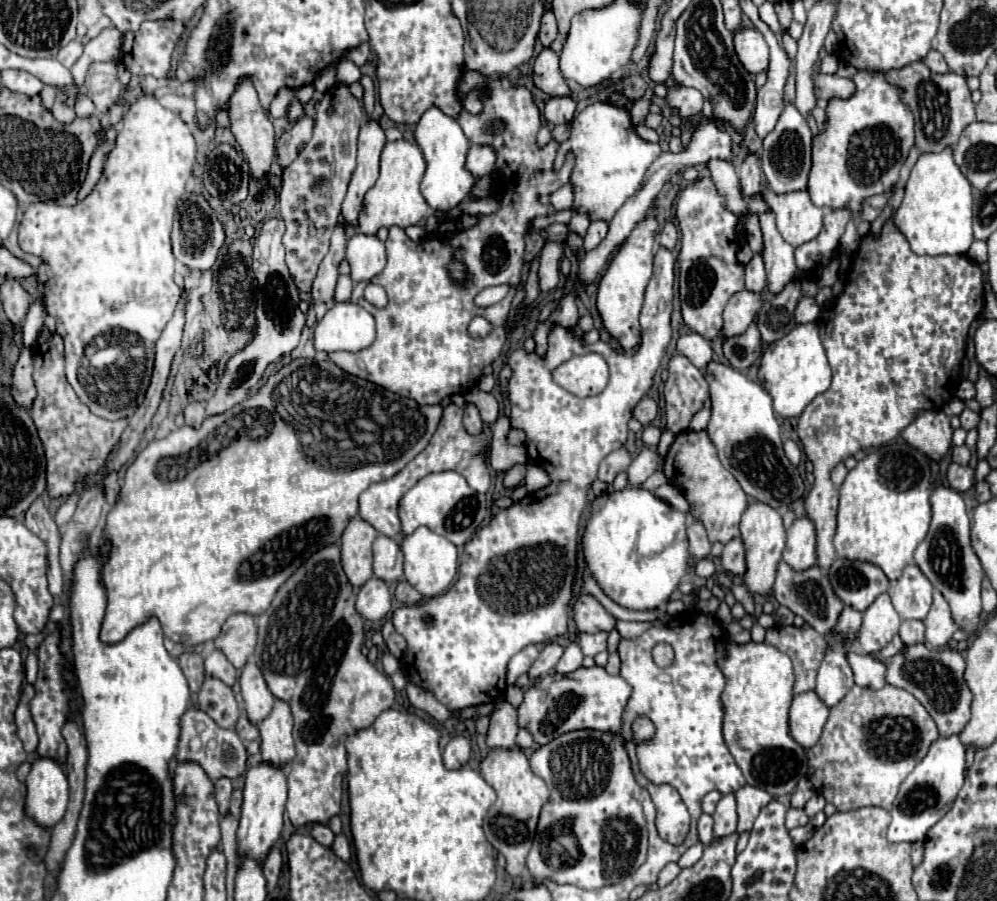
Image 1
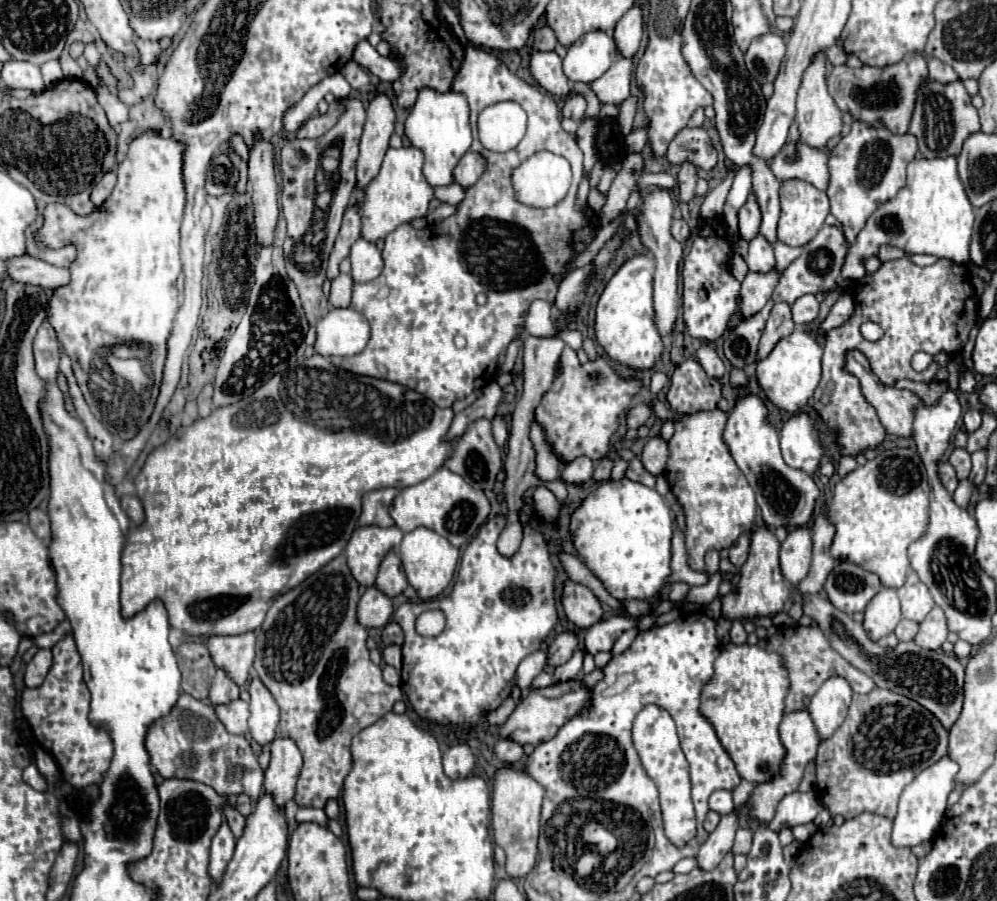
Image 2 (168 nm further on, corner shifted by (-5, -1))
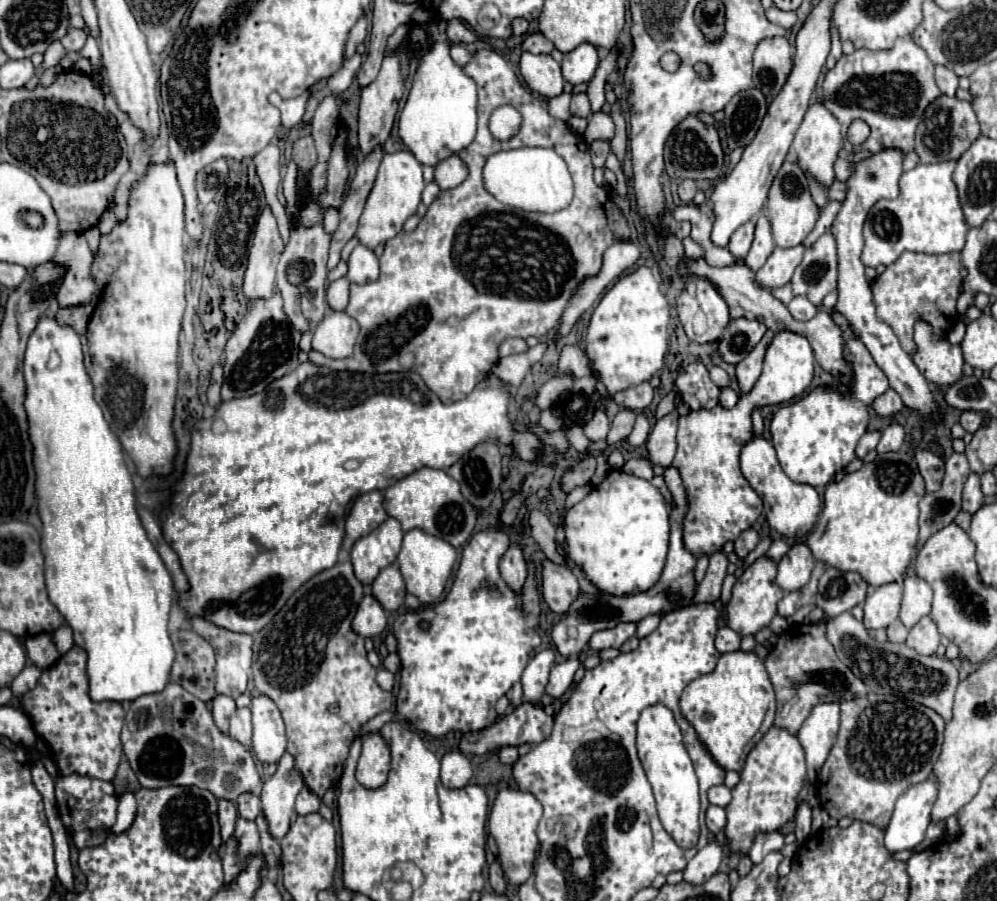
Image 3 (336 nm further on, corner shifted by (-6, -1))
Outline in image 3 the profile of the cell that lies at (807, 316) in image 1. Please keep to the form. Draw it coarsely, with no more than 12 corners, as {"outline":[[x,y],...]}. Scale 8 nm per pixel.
{"outline":[[795,297],[787,305],[797,321],[809,321],[819,307],[811,305],[807,297]]}

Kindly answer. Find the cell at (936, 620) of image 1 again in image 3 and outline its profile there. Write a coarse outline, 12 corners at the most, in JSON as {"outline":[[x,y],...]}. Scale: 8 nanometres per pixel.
{"outline":[[923,617],[905,641],[921,655],[933,655],[941,643],[931,617]]}

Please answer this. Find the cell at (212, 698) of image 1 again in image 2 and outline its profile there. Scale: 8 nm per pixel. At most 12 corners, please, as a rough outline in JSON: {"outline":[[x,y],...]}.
{"outline":[[232,701],[214,707],[234,735],[248,731],[248,703]]}

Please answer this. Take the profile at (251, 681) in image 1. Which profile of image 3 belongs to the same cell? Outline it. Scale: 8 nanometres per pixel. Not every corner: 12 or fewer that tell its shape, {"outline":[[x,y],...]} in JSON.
{"outline":[[255,695],[253,751],[277,763],[287,747],[285,725],[269,697]]}

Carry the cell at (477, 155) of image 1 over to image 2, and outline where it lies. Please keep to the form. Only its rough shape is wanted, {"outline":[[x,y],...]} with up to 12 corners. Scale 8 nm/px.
{"outline":[[468,151],[454,167],[454,183],[474,185],[486,169],[478,153]]}

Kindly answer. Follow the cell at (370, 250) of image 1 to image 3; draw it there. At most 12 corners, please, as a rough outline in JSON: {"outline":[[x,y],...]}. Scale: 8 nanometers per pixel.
{"outline":[[359,243],[347,279],[365,285],[379,277],[379,259]]}

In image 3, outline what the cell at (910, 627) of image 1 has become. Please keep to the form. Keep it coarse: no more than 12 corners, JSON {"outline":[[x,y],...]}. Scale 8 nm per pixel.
{"outline":[[899,619],[887,627],[889,641],[903,643],[909,629]]}

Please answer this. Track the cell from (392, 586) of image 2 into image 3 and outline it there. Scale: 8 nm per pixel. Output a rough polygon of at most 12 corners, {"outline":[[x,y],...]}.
{"outline":[[397,565],[373,581],[373,597],[385,611],[405,601],[405,581]]}

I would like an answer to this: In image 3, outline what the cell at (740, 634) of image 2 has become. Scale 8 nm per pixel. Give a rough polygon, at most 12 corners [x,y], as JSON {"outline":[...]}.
{"outline":[[721,627],[715,637],[719,653],[737,651],[741,635]]}

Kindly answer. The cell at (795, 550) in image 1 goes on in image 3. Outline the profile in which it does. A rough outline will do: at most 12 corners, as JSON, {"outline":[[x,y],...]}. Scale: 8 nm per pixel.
{"outline":[[805,543],[791,545],[777,565],[785,593],[809,581],[815,559]]}

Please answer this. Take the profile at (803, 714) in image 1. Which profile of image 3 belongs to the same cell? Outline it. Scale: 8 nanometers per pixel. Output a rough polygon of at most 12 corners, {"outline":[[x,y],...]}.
{"outline":[[771,727],[749,753],[725,835],[749,853],[787,823],[805,785],[797,735]]}

